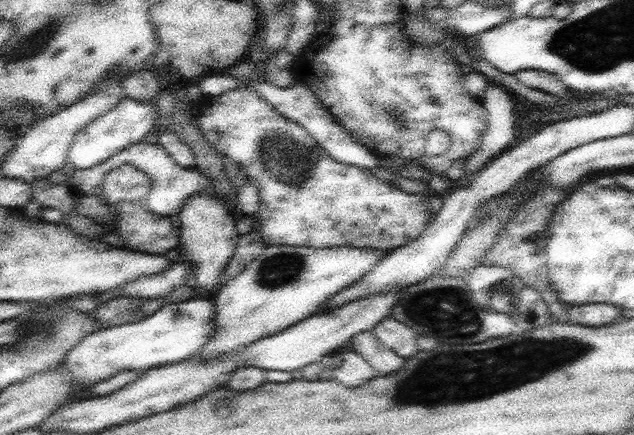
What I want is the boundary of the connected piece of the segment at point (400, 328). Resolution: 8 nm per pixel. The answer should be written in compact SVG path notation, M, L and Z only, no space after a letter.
M390 314L383 318L373 327L373 333L388 348L397 352L405 359L417 353L417 332L410 326L402 324L394 315Z

